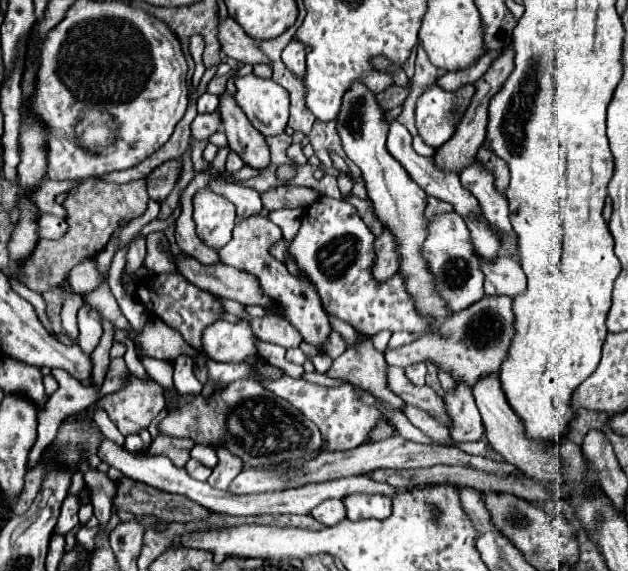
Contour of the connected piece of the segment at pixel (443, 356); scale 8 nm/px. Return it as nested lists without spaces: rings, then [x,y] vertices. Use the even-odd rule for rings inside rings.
[[[484,296],[466,310],[446,318],[436,330],[428,330],[422,338],[400,346],[396,350],[386,350],[386,362],[390,366],[408,368],[416,362],[434,362],[444,372],[448,372],[456,382],[474,388],[484,376],[498,376],[502,362],[510,354],[512,338],[516,334],[516,316],[512,310],[512,298],[508,296]]]

